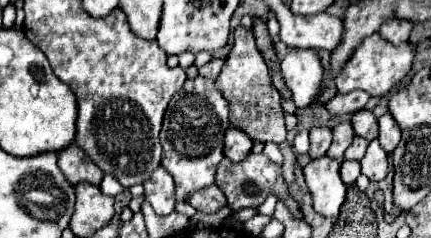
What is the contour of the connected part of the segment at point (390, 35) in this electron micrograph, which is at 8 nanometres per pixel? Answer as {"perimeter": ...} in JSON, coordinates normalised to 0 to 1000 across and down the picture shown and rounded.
{"perimeter":[[[905,76],[882,109],[882,151],[910,185],[933,185],[951,160],[956,92],[951,84],[928,84],[928,76]]]}

